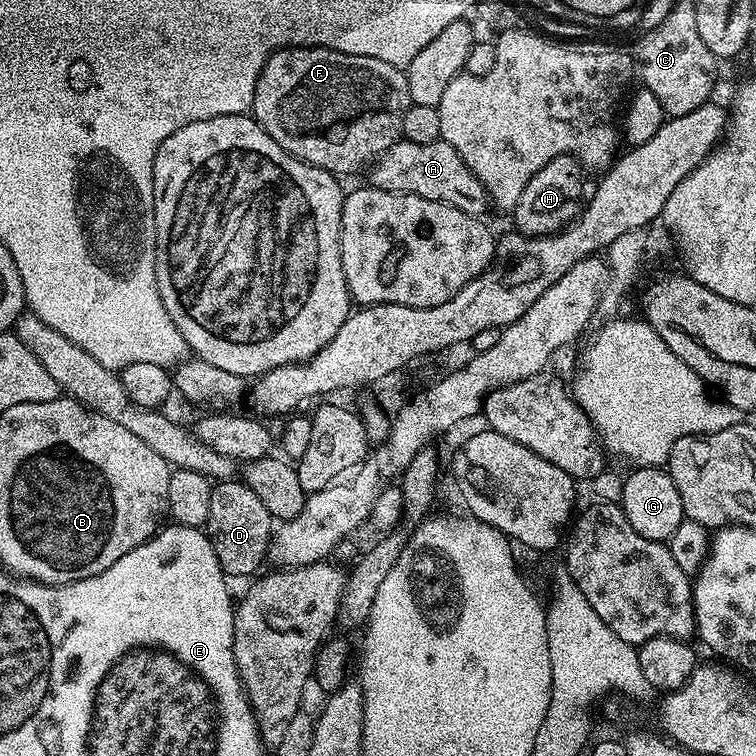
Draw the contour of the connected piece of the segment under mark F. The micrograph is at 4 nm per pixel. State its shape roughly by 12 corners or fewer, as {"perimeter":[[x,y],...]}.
{"perimeter":[[280,48],[251,115],[337,178],[403,137],[407,71]]}

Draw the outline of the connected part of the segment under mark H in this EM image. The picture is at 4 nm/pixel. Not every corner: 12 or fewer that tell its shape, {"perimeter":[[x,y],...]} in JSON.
{"perimeter":[[574,156],[526,182],[515,231],[549,236],[577,219],[585,195]]}

